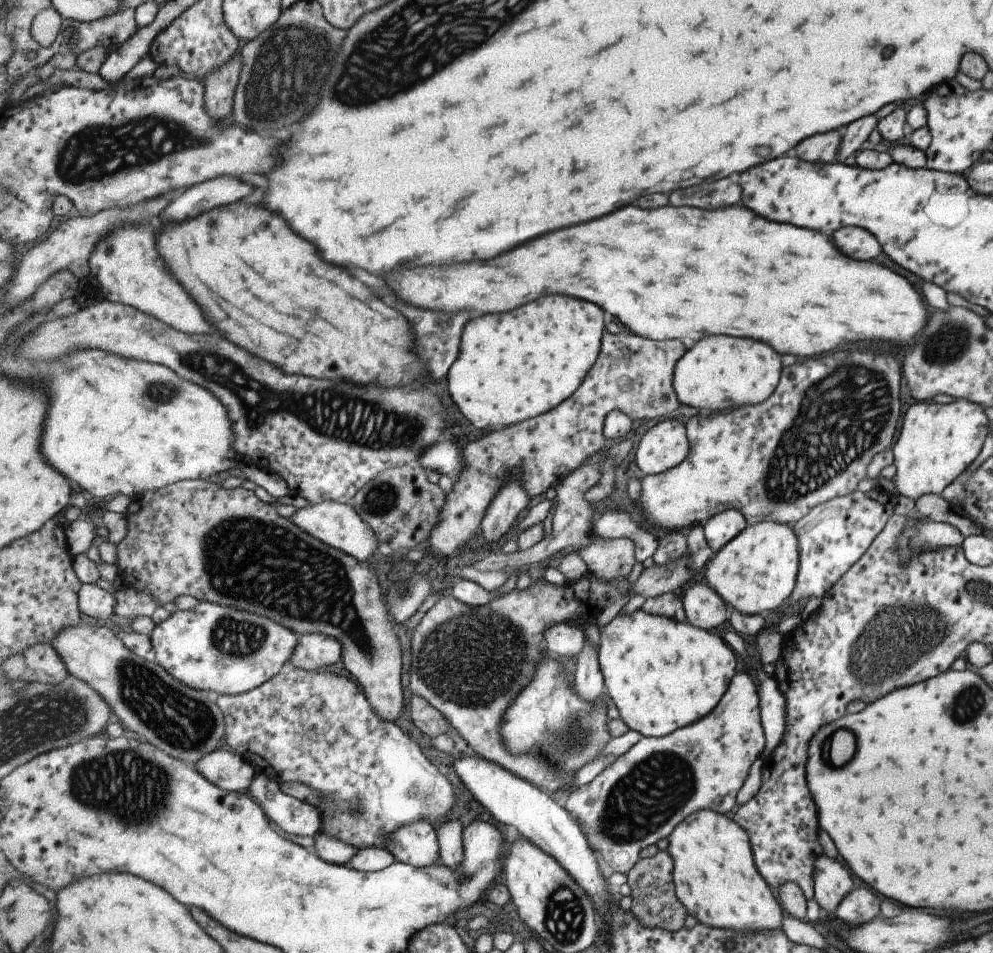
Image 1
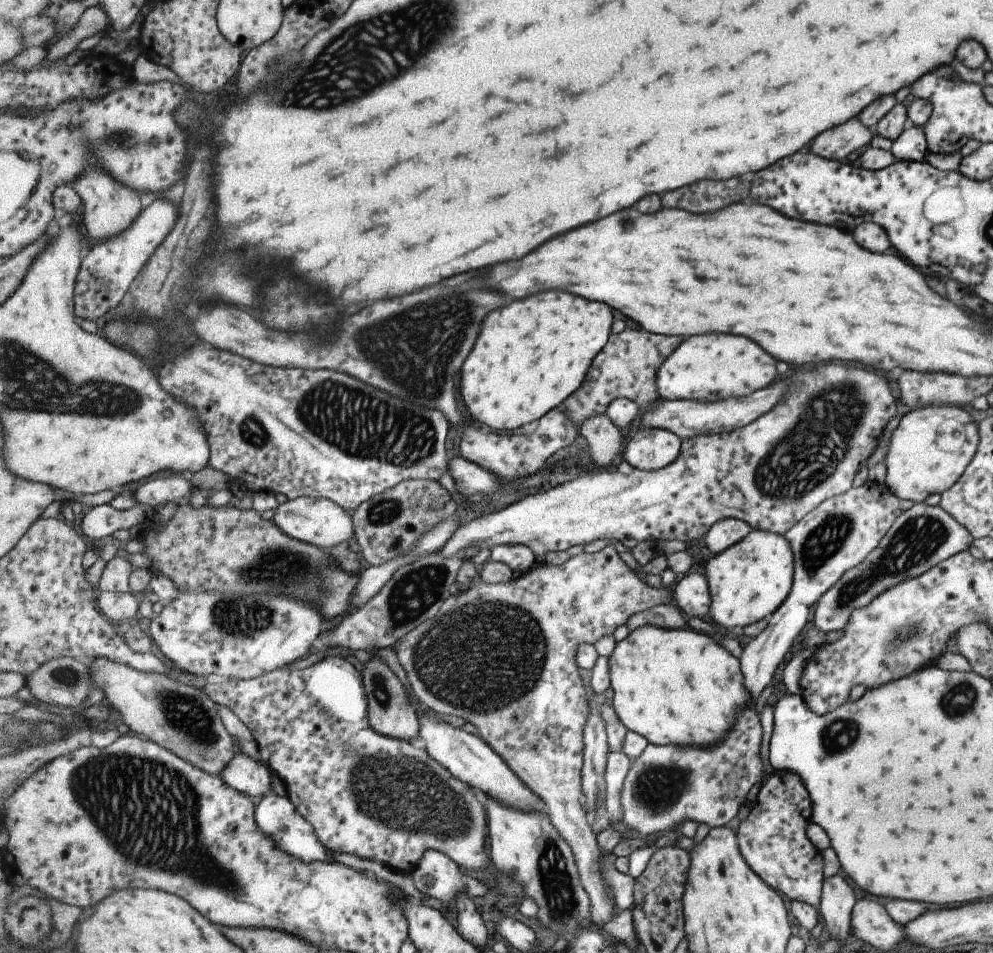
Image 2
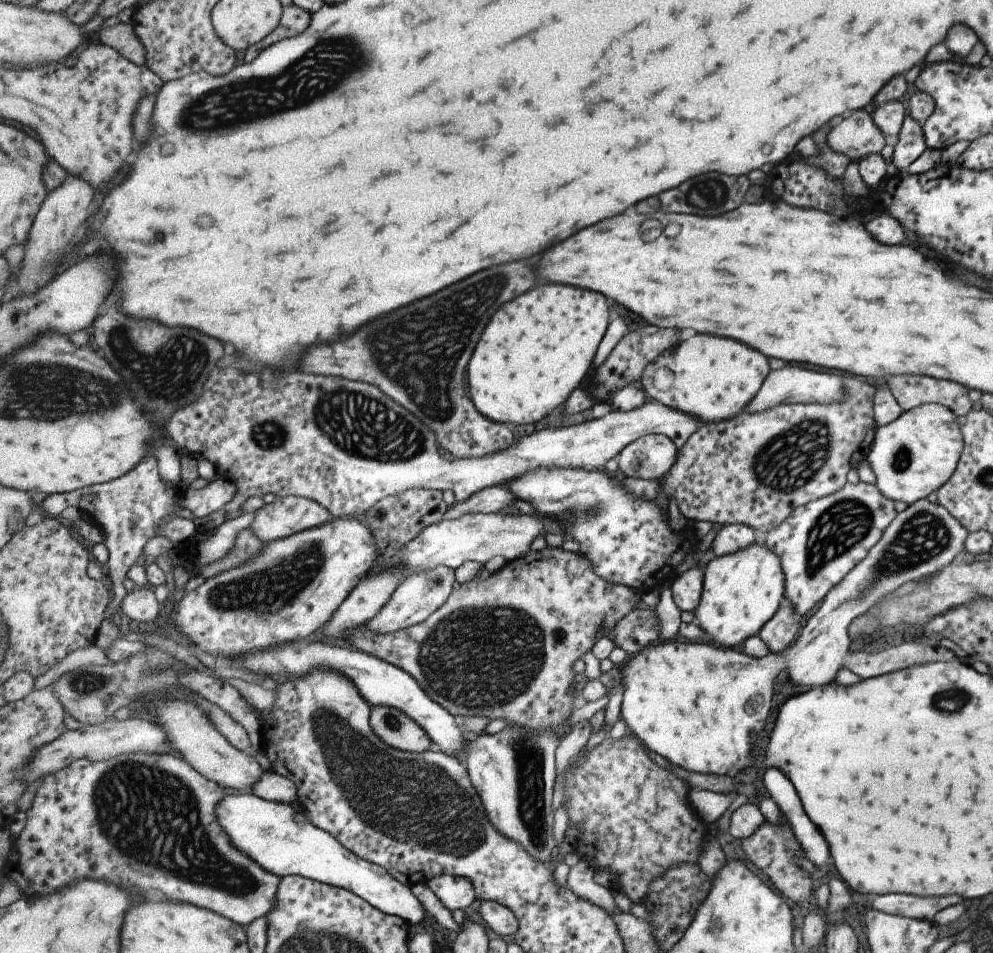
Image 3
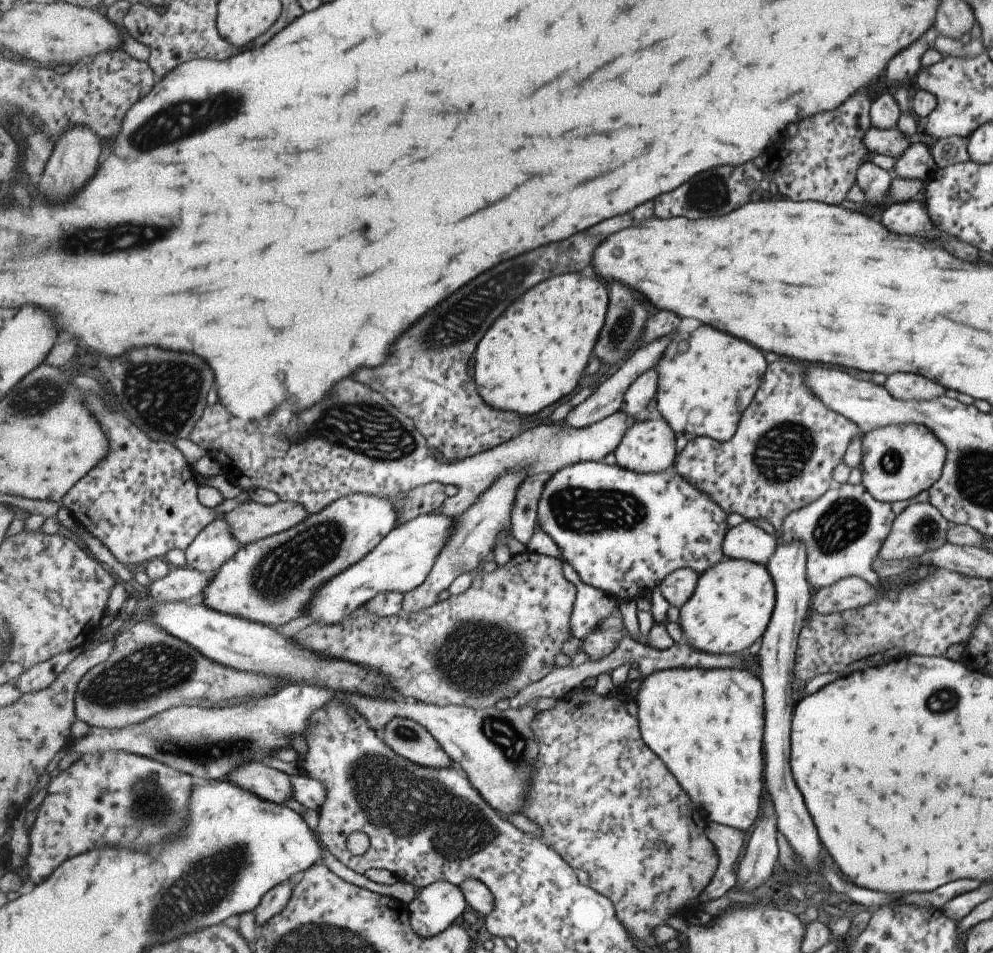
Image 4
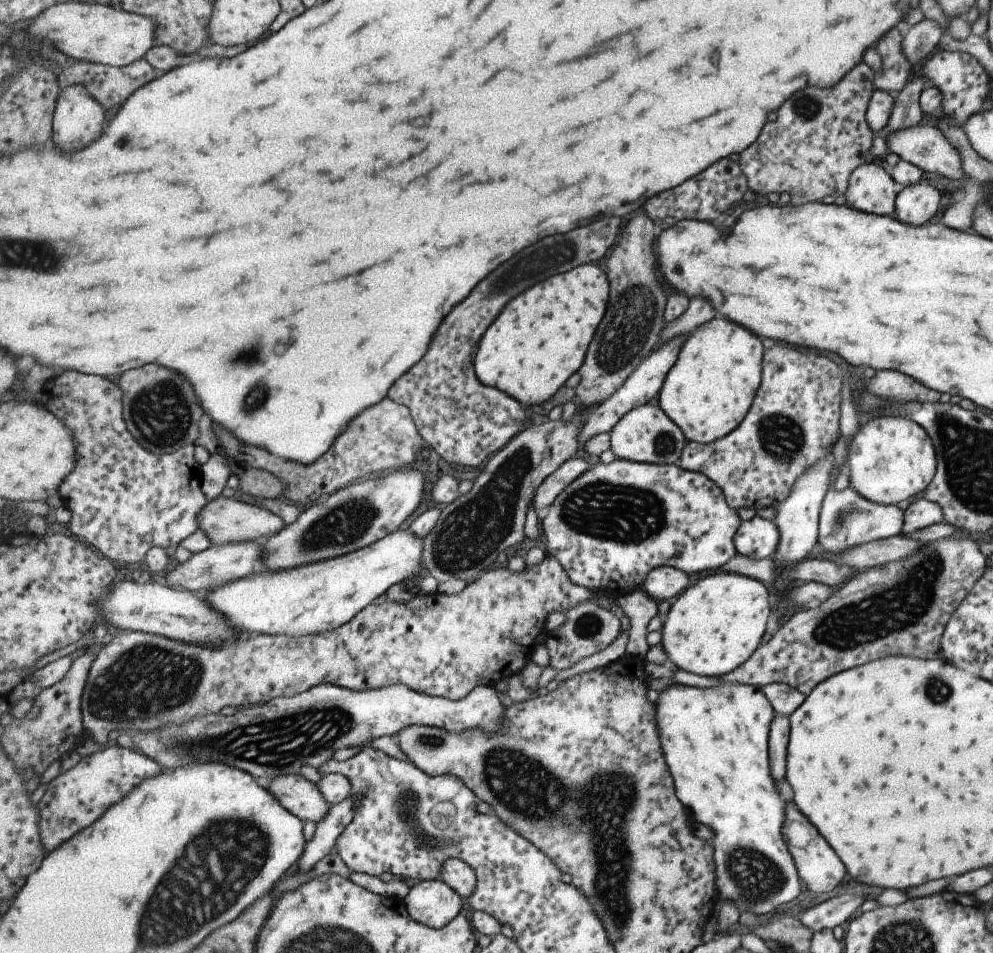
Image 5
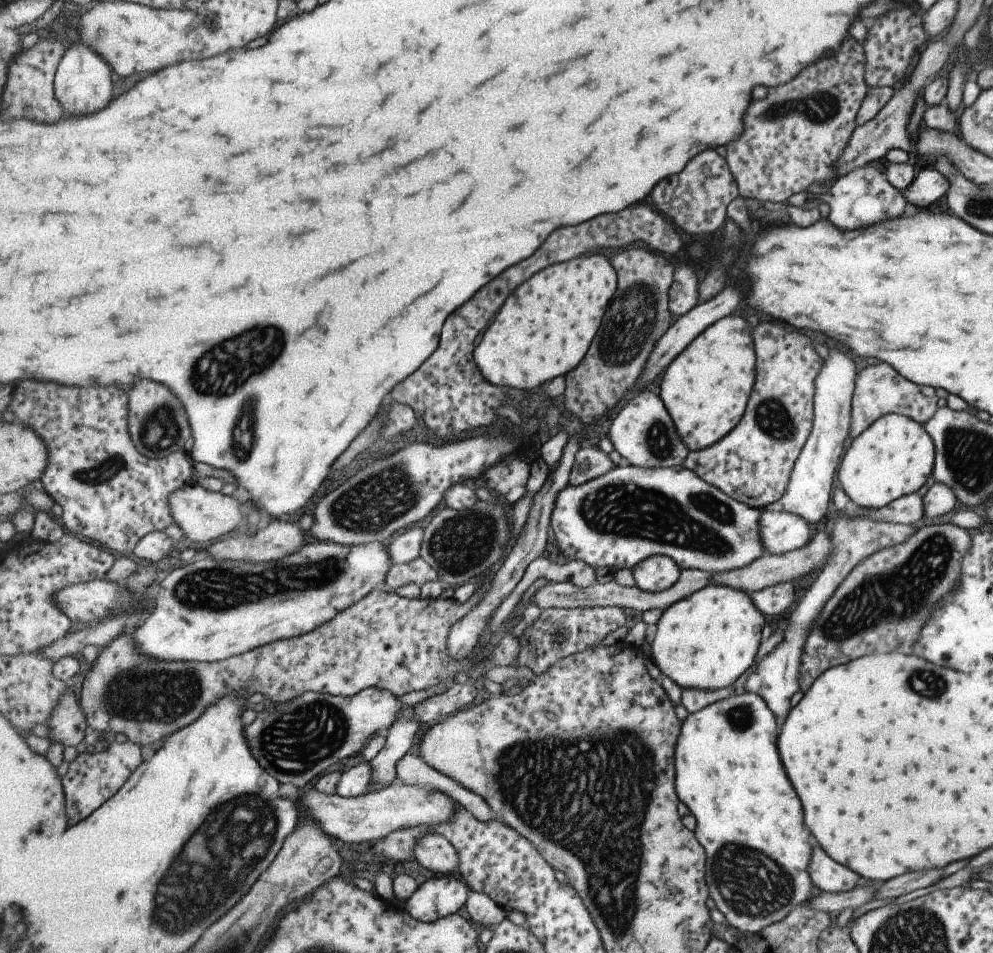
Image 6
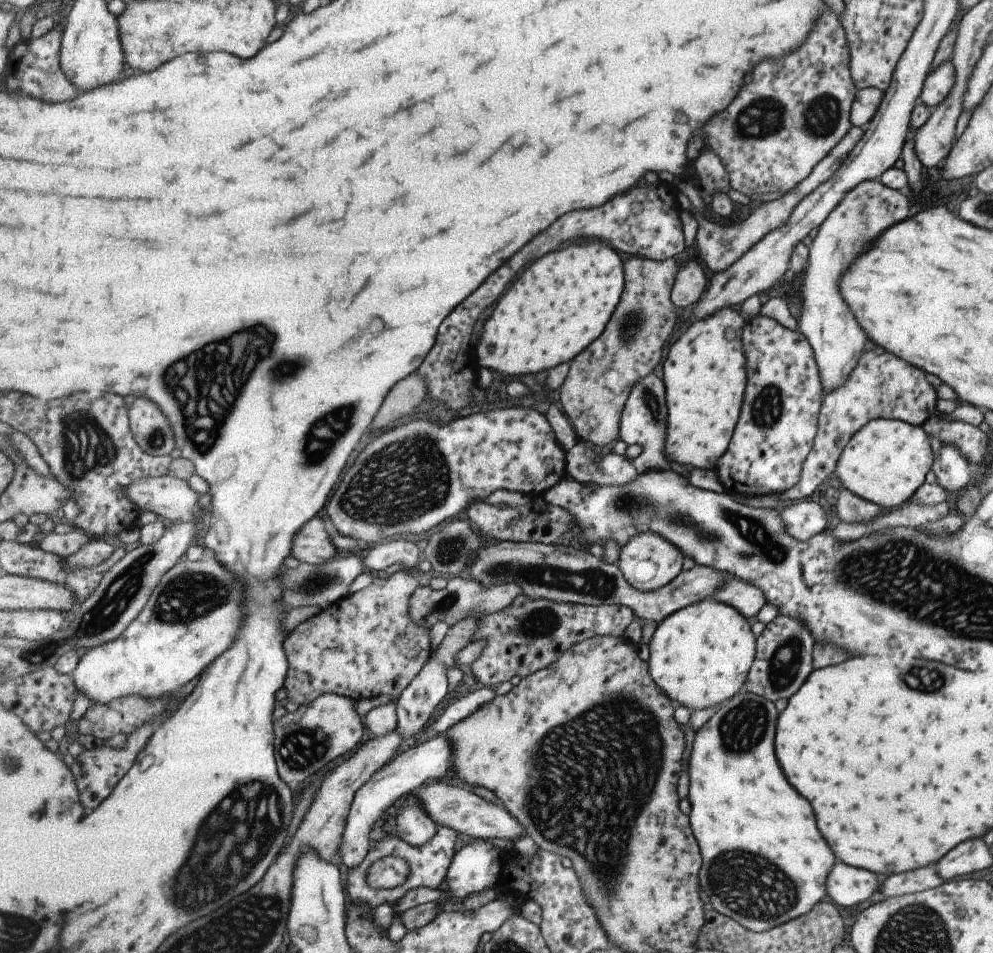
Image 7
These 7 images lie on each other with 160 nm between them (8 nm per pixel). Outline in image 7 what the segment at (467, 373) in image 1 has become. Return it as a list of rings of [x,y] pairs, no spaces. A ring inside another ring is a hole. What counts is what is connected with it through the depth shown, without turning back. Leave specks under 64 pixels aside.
[[[603,243],[573,244],[561,252],[553,252],[545,256],[545,260],[533,264],[533,268],[529,268],[529,272],[525,272],[525,276],[521,276],[521,280],[507,290],[497,308],[494,308],[493,316],[484,324],[477,341],[483,367],[503,376],[539,374],[559,364],[569,364],[605,332],[624,294],[626,276],[619,251]]]

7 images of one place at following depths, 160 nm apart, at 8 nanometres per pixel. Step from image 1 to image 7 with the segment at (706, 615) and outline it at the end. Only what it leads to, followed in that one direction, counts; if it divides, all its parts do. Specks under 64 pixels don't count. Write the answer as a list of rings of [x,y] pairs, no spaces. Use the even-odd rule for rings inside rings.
[[[643,533],[632,538],[629,544],[620,550],[620,561],[617,565],[621,567],[632,587],[648,593],[671,584],[684,571],[683,560],[685,560],[684,552],[680,548],[658,534]]]

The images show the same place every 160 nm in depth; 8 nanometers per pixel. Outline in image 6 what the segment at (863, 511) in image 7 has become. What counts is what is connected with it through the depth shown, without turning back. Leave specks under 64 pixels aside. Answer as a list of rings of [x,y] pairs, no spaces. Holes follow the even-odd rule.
[[[844,510],[843,515],[839,515],[837,512],[835,520],[830,525],[831,533],[828,538],[832,546],[832,553],[827,557],[825,564],[817,574],[817,578],[809,584],[810,587],[806,587],[805,592],[799,594],[793,610],[784,620],[782,637],[772,640],[764,646],[764,651],[754,664],[754,668],[749,670],[748,674],[741,679],[740,684],[727,686],[727,688],[717,688],[717,690],[680,687],[680,704],[688,713],[692,713],[715,701],[728,698],[733,692],[742,689],[757,693],[767,702],[768,709],[774,714],[774,717],[783,722],[792,708],[789,705],[789,698],[798,690],[798,664],[805,637],[829,595],[858,562],[865,560],[875,551],[905,542],[919,526],[920,523],[915,525],[874,523],[866,517],[857,517],[854,512],[845,512]]]

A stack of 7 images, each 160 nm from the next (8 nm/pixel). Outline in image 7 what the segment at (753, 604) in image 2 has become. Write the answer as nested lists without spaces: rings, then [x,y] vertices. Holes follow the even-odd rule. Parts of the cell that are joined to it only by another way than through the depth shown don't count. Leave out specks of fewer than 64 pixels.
[[[713,597],[686,606],[657,624],[649,645],[653,680],[674,702],[692,711],[724,704],[743,690],[756,654],[749,618]]]

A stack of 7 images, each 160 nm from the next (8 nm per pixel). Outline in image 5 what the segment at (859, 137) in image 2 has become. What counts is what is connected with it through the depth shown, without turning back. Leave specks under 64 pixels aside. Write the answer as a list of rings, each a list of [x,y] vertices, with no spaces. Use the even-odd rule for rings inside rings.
[[[915,125],[901,130],[893,131],[886,138],[888,153],[893,152],[902,161],[914,164],[923,172],[933,172],[939,176],[958,179],[964,174],[960,165],[960,156],[950,145],[950,142],[935,127]]]

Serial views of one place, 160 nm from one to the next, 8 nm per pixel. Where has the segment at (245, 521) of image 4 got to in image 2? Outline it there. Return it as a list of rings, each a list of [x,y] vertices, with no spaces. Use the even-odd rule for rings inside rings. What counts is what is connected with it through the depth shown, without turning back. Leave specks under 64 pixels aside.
[[[313,497],[289,499],[278,506],[273,520],[289,536],[324,549],[335,548],[356,536],[354,517],[346,512],[340,504],[323,497],[319,499]]]

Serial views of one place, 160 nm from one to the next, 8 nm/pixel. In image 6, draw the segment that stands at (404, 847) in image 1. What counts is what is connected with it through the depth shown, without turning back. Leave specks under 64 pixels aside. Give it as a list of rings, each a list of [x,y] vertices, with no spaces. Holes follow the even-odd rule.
[[[461,876],[427,879],[405,901],[405,908],[417,920],[436,923],[465,908],[470,897],[469,889],[470,886]]]

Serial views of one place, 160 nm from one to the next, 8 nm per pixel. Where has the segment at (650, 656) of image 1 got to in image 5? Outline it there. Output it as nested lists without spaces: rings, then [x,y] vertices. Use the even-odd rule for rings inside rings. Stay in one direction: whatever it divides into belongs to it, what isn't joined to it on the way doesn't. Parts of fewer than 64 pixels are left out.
[[[923,498],[915,500],[902,513],[901,535],[911,535],[916,530],[941,522],[942,519],[941,509]],[[725,683],[709,688],[697,688],[687,685],[669,685],[664,691],[659,693],[659,698],[656,704],[656,725],[660,730],[660,739],[664,748],[664,755],[669,764],[669,768],[673,768],[673,776],[677,780],[677,796],[686,808],[691,808],[697,820],[701,820],[703,824],[709,824],[715,830],[715,836],[712,843],[716,848],[716,865],[717,878],[720,898],[735,901],[741,911],[754,912],[755,914],[763,914],[776,909],[776,906],[781,906],[785,902],[793,900],[799,894],[799,873],[796,871],[795,861],[792,859],[790,852],[787,852],[788,847],[781,840],[781,824],[783,824],[783,806],[785,802],[779,798],[775,784],[769,776],[769,764],[767,764],[767,730],[769,730],[769,722],[773,719],[773,710],[771,710],[771,702],[762,692],[757,690],[753,685],[747,683]]]

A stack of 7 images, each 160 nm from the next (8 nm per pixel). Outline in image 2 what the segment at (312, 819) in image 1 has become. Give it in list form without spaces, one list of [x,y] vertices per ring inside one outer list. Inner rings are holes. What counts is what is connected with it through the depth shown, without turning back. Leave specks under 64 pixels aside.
[[[273,792],[267,793],[256,806],[256,821],[262,828],[262,831],[273,835],[278,845],[289,854],[309,862],[335,862],[334,857],[331,857],[328,853],[329,849],[320,841],[320,837],[317,836],[314,826],[304,816],[304,813],[299,811],[291,797],[284,797]]]

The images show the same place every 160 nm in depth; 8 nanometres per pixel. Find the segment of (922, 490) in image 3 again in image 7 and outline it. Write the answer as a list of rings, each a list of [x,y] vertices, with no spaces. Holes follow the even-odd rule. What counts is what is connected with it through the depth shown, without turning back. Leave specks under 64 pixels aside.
[[[897,419],[866,422],[840,452],[832,480],[856,497],[892,510],[905,503],[929,472],[933,456],[929,437],[917,425]]]

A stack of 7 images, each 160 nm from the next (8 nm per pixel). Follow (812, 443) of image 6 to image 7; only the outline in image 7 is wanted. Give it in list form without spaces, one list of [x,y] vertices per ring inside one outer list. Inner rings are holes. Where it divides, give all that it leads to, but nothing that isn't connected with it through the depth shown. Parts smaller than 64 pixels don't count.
[[[878,179],[862,180],[850,188],[821,221],[809,250],[805,288],[801,288],[801,316],[796,321],[798,332],[807,338],[814,353],[814,361],[823,394],[839,388],[857,364],[865,333],[857,326],[845,302],[837,296],[837,276],[865,246],[875,240],[879,232],[909,216],[914,204],[901,190],[890,189]]]

